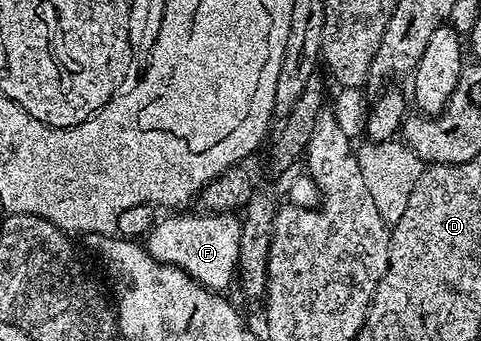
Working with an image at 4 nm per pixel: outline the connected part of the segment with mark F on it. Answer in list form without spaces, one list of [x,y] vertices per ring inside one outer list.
[[[180,211],[177,217],[168,217],[165,219],[157,220],[156,224],[153,225],[152,230],[146,235],[146,248],[155,261],[164,261],[168,265],[177,265],[179,269],[186,270],[193,279],[195,279],[200,285],[204,285],[207,289],[213,291],[224,291],[224,288],[228,284],[233,284],[234,278],[237,276],[238,270],[236,264],[238,263],[238,239],[240,238],[240,222],[241,218],[236,213],[205,213],[203,211],[195,211],[196,213],[184,213],[188,211]]]

